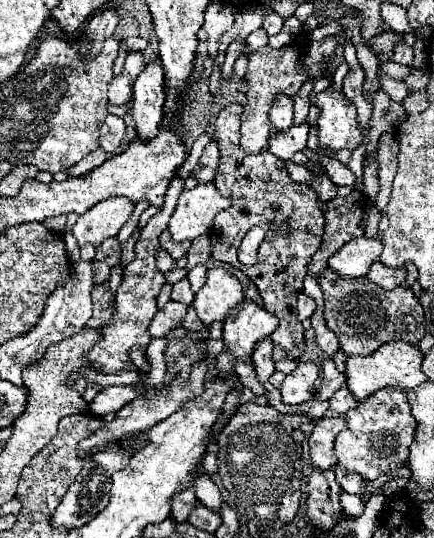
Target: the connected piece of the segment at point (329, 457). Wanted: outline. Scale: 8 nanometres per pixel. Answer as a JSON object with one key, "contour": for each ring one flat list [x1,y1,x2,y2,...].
{"contour":[[326,416,316,422,308,442,310,442,310,460,316,468,332,468,336,464,334,440,346,428,342,416]]}

